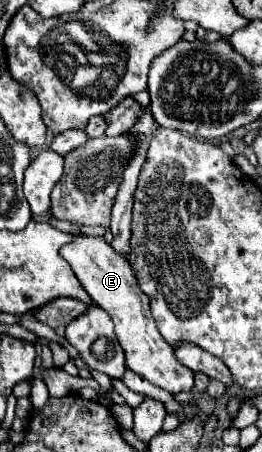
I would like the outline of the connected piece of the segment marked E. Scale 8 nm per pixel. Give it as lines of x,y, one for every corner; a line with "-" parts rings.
75,236
75,242
63,246
61,256
71,264
75,276
79,278
91,300
111,316
119,344
125,350
127,368
171,394
193,390
193,372
173,358
173,346
167,344
159,334
149,310
149,298
141,292
129,262
125,258
119,258
119,254
111,250
103,236

